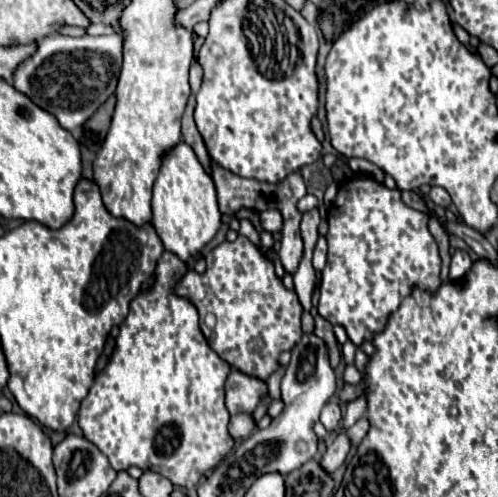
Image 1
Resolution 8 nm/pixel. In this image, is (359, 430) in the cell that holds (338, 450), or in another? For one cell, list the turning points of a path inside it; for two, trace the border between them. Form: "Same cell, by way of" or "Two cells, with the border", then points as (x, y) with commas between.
Two cells, with the border (345, 431), (347, 437), (349, 437), (349, 441), (351, 441), (352, 446)

